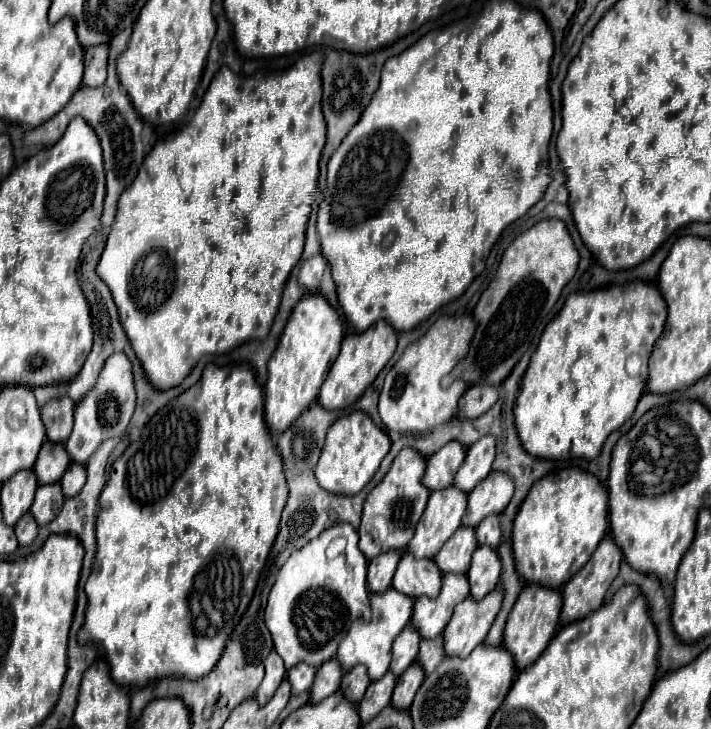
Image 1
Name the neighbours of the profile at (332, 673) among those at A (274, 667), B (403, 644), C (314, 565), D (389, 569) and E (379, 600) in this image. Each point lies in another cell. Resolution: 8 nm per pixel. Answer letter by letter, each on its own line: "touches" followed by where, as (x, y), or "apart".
A: apart
B: apart
C: touches (326, 661)
D: apart
E: touches (339, 664)

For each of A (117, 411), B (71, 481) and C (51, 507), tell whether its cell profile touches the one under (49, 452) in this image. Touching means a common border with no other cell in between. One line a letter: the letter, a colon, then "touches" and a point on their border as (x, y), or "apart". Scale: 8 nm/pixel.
A: touches (67, 452)
B: touches (65, 471)
C: touches (48, 484)

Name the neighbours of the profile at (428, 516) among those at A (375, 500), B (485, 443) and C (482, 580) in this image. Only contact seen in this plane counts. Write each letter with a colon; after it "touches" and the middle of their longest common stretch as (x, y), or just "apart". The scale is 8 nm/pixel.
A: touches (418, 521)
B: touches (459, 489)
C: apart

